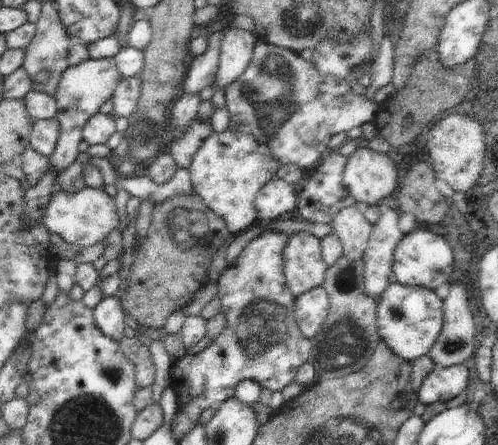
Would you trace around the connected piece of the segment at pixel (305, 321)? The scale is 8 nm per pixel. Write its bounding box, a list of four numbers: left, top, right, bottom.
[293,286,330,339]

